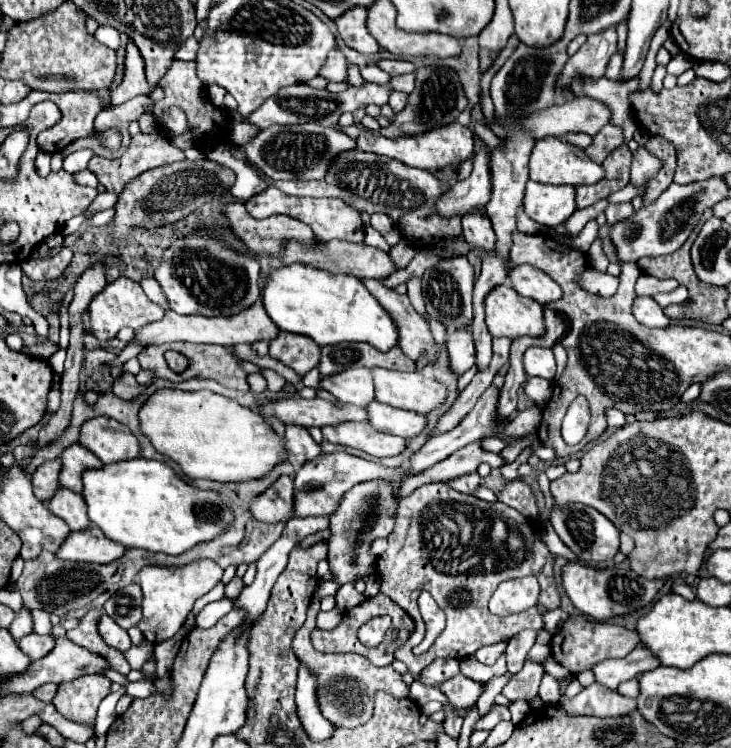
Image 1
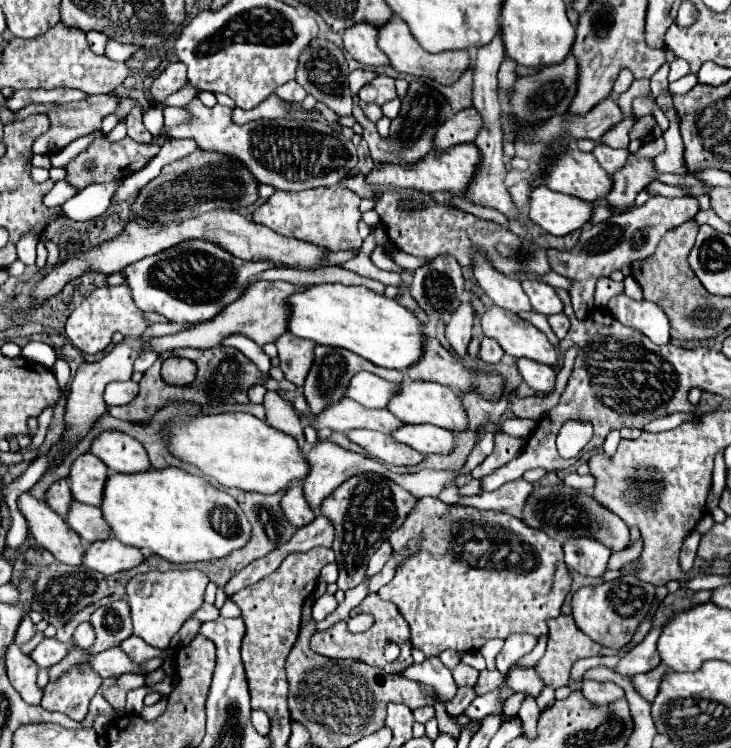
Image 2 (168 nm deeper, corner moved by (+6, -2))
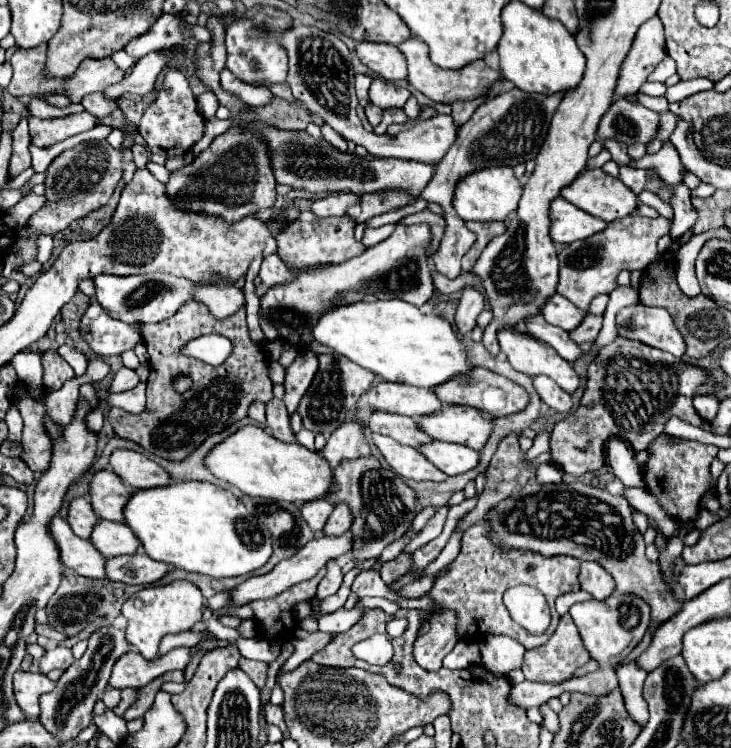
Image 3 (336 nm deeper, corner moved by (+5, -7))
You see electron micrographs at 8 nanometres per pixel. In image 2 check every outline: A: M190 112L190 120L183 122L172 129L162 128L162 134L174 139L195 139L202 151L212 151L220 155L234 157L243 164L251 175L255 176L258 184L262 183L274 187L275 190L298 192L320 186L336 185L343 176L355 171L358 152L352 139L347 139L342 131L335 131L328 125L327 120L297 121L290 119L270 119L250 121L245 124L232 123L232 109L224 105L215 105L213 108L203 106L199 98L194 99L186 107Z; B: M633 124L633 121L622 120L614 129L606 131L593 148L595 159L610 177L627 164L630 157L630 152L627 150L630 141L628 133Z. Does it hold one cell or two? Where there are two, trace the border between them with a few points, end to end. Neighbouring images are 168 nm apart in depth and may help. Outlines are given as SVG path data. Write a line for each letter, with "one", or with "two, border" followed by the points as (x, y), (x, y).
A: one
B: two, border (601, 138), (610, 146), (626, 148)

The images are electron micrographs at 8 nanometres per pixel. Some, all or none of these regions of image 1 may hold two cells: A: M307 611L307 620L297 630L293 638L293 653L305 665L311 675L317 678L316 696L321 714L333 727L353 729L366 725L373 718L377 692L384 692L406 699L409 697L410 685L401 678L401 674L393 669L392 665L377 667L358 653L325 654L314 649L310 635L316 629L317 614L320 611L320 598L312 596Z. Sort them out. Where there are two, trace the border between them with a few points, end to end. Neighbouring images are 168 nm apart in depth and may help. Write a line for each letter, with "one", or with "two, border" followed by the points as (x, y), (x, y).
A: one

